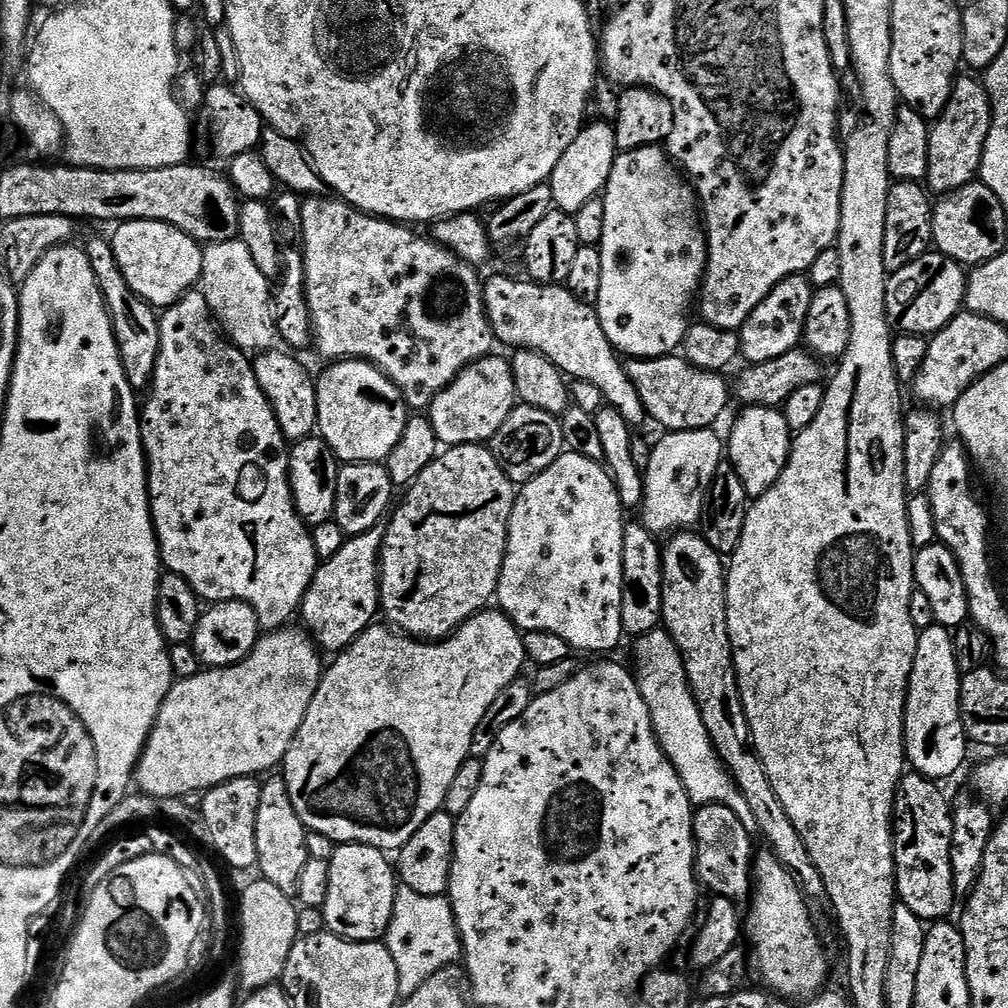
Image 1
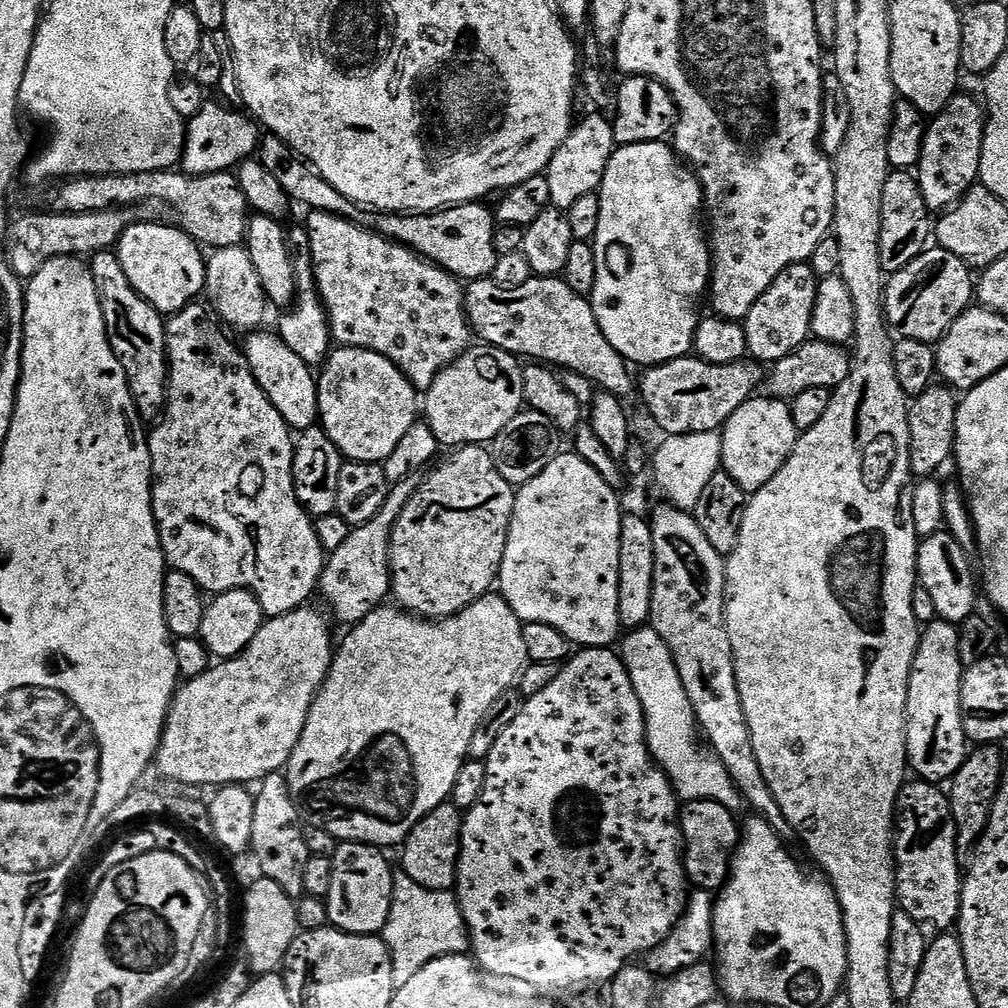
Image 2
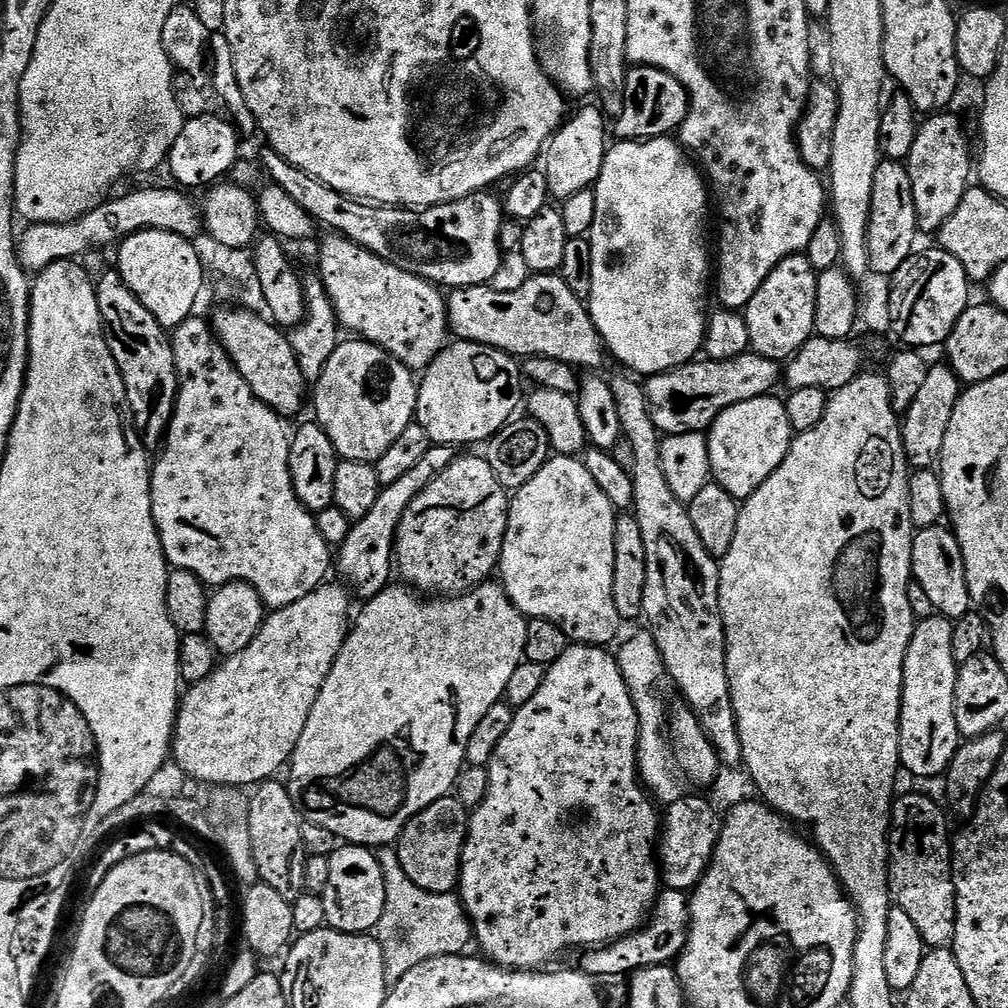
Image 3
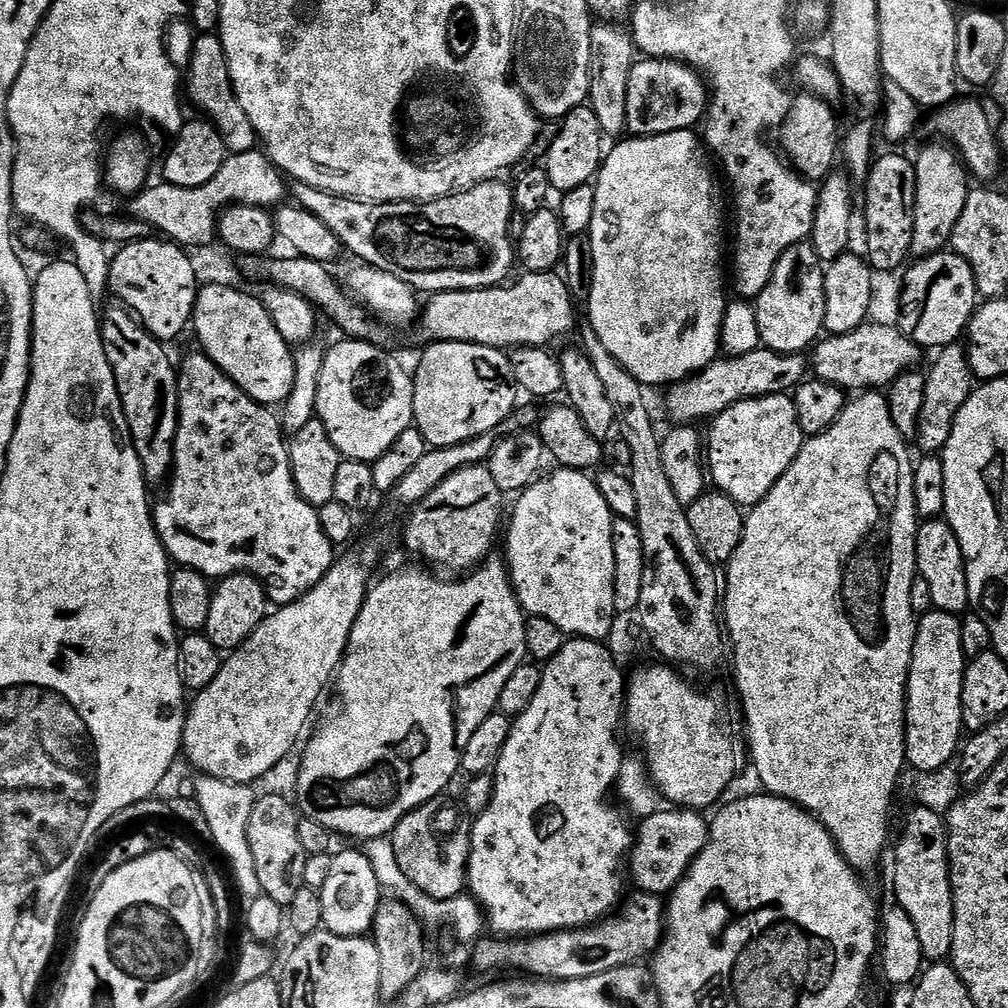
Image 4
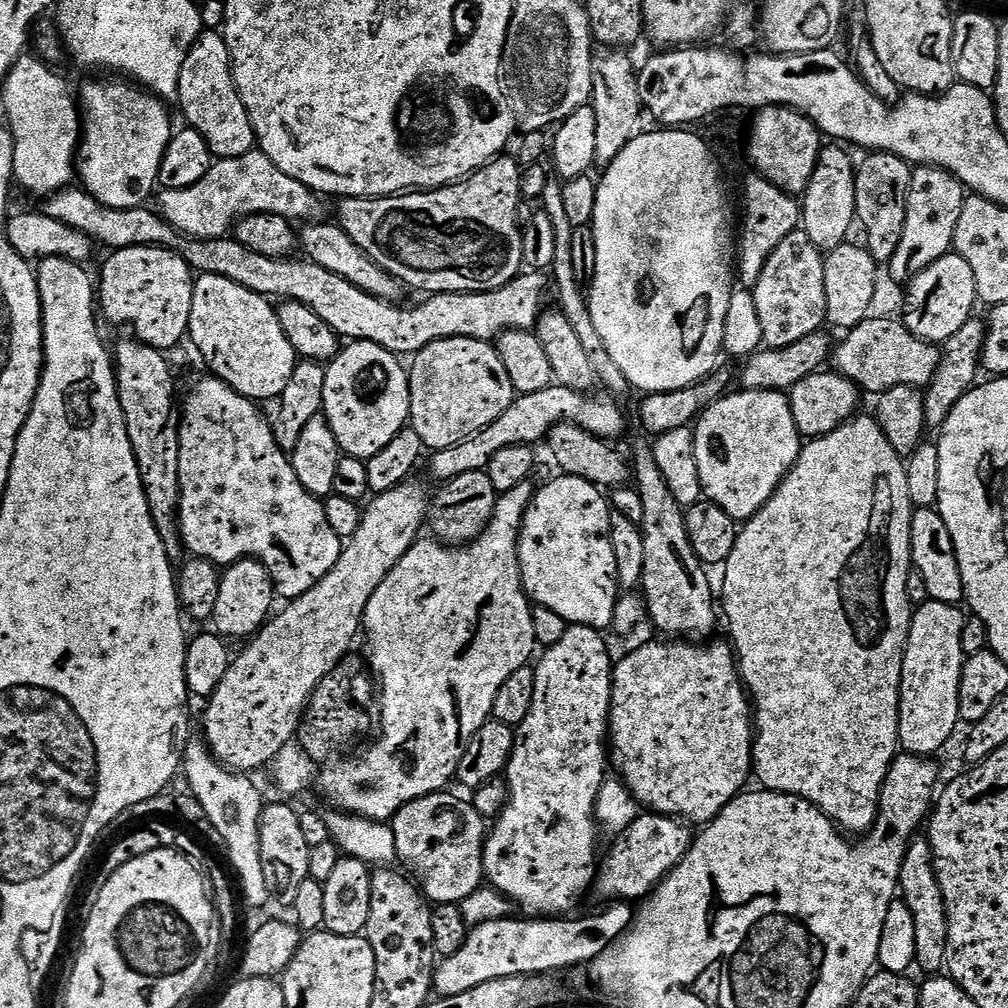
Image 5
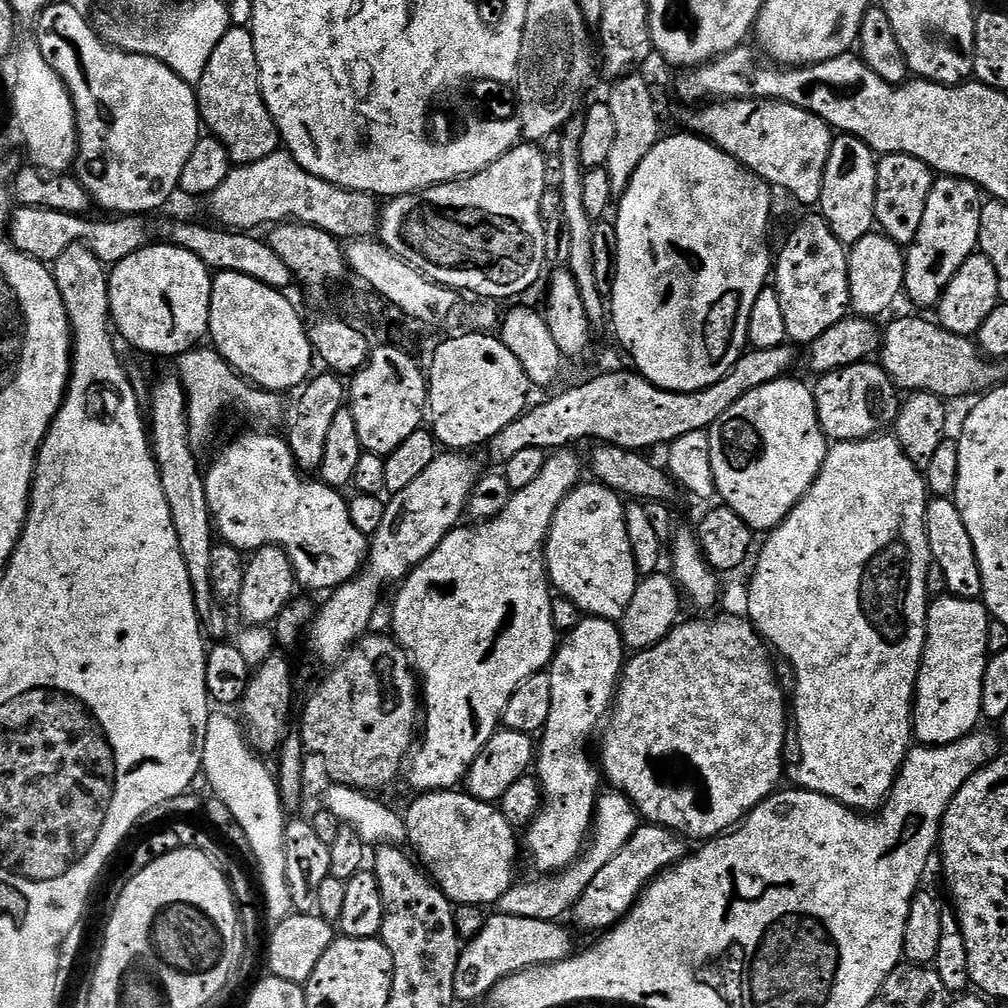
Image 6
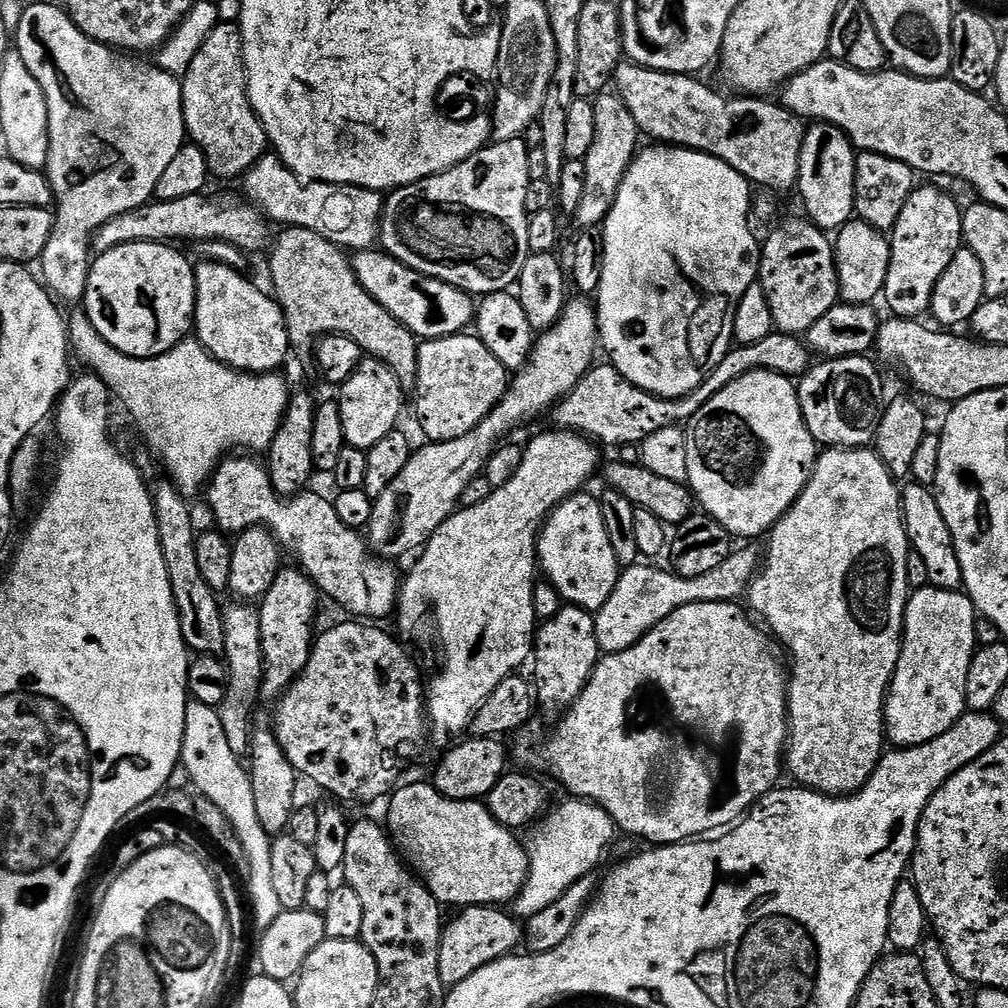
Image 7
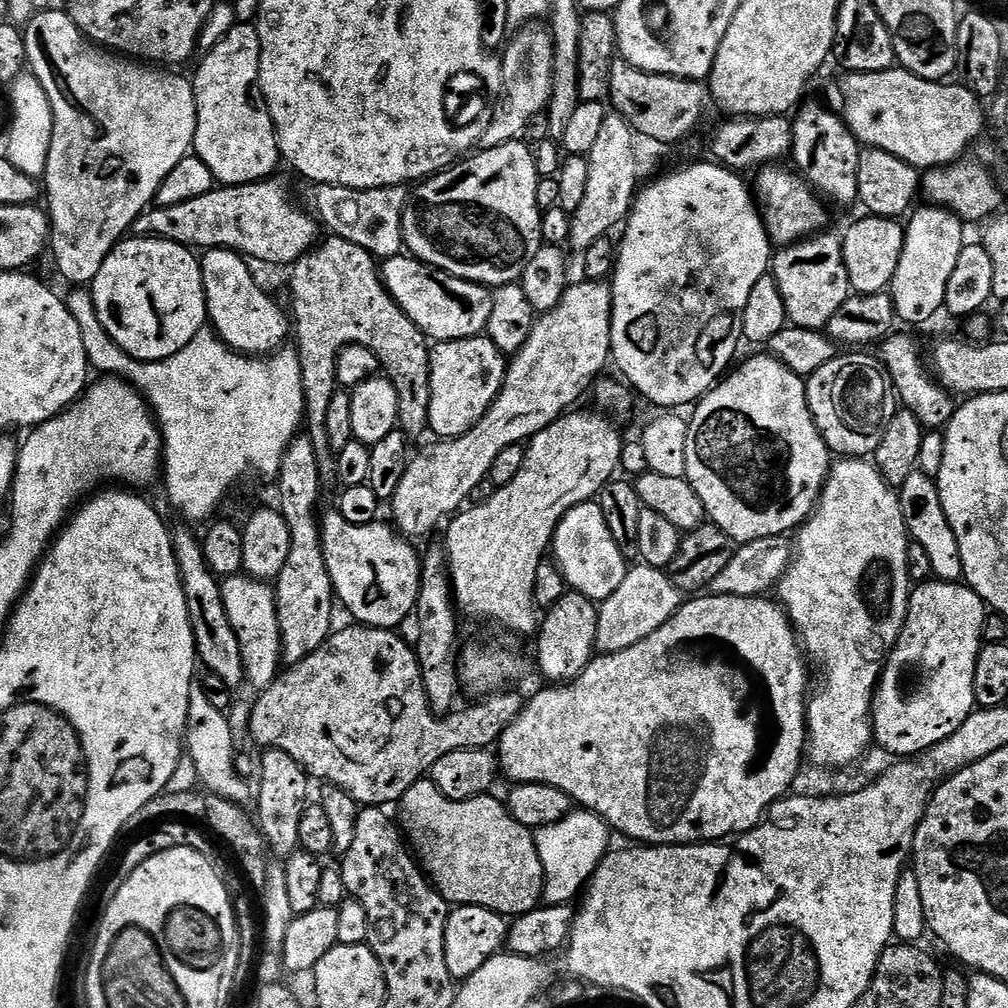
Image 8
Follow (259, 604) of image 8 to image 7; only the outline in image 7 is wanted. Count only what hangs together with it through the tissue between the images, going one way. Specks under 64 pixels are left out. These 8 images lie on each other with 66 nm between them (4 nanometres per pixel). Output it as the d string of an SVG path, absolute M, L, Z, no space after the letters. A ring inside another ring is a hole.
M240 606L244 608L227 609L224 617L225 622L225 655L226 663L230 673L228 681L228 693L226 694L226 702L221 704L218 711L225 727L230 730L233 737L240 736L249 731L250 725L254 719L254 713L257 711L256 704L260 697L261 680L264 677L265 660L263 654L262 634L260 633L260 613L255 607Z

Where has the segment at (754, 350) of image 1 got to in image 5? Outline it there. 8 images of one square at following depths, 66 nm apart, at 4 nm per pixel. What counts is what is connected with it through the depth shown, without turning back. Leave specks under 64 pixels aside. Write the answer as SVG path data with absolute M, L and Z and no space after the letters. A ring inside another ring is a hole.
M803 230L786 234L770 254L754 285L751 303L756 309L759 335L768 348L785 348L810 334L821 331L828 318L825 257Z

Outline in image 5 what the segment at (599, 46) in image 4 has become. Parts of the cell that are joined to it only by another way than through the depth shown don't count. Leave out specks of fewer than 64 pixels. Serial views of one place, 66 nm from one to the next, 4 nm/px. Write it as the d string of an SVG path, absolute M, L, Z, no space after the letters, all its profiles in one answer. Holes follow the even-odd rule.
M612 50L604 61L599 61L598 74L593 78L590 107L598 118L598 146L596 159L600 162L612 161L635 136L641 135L640 116L645 115L644 105L640 102L634 64L627 51Z

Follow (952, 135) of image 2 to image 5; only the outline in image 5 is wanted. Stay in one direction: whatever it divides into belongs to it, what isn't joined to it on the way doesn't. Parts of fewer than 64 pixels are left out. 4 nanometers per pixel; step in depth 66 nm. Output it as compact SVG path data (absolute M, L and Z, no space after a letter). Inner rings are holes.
M920 166L913 171L902 242L898 242L898 250L890 261L894 279L910 282L938 258L949 255L954 230L958 226L958 214L962 214L965 199L964 185L944 169Z

